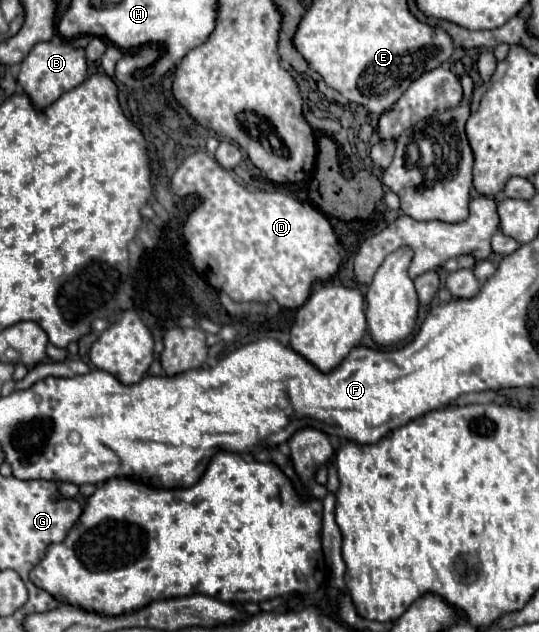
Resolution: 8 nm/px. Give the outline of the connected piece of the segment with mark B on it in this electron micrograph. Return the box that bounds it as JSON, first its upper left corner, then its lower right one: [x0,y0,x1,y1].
[18,39,86,109]

